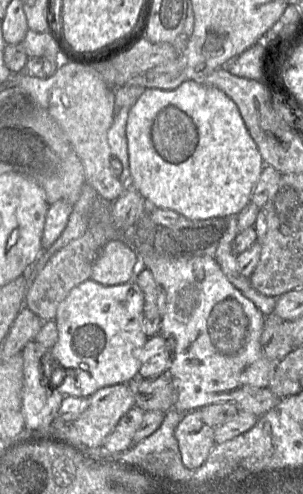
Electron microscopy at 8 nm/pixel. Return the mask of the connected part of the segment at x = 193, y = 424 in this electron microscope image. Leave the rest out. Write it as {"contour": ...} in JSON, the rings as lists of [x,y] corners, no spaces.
{"contour":[[[200,409],[187,412],[175,430],[182,460],[191,468],[201,467],[215,446],[215,427],[207,425]]]}

